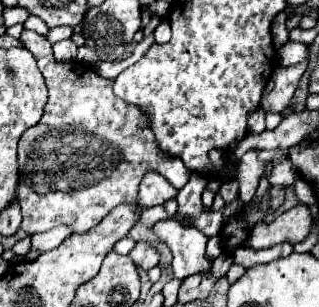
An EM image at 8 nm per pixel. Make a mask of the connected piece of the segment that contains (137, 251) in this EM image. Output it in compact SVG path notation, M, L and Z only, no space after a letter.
M137 242L135 248L129 252L129 258L133 260L133 264L141 270L149 270L153 266L159 264L159 254L155 248L151 248L147 242Z

